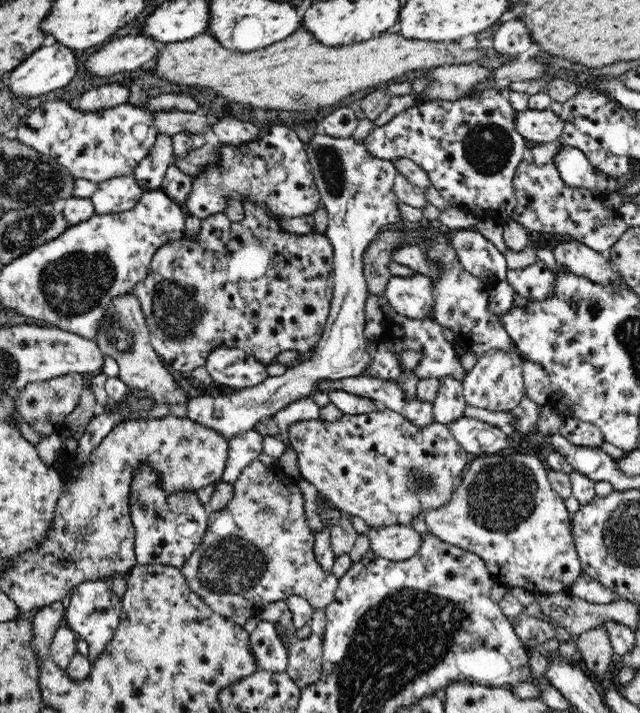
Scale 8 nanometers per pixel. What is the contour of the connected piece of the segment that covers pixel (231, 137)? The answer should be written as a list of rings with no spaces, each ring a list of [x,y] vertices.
[[[233,117],[216,120],[212,130],[221,144],[233,146],[233,148],[246,146],[248,142],[254,142],[260,132],[260,129],[250,122],[240,121]]]

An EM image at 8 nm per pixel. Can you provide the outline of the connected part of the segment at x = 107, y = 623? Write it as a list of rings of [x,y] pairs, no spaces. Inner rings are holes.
[[[86,580],[72,590],[65,603],[64,625],[70,627],[77,636],[82,637],[90,645],[88,657],[93,663],[102,649],[106,648],[115,628],[120,624],[123,613],[120,595],[114,592],[111,584],[105,580]]]

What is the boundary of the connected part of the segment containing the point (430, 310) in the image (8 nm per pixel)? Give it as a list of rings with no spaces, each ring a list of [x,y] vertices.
[[[424,273],[390,277],[385,297],[391,307],[410,320],[426,320],[434,315],[434,281]]]

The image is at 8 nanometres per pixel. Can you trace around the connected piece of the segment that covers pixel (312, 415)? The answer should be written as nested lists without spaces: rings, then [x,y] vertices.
[[[311,396],[286,403],[282,410],[278,410],[274,414],[276,423],[280,427],[280,432],[276,435],[276,438],[282,438],[289,445],[288,430],[290,430],[290,426],[296,424],[296,422],[318,419],[320,409],[320,405]]]

